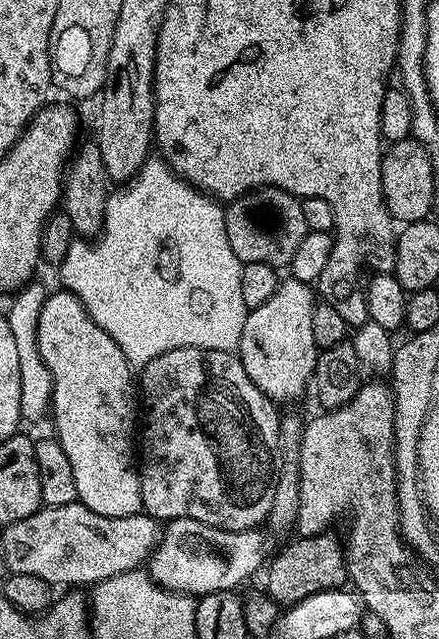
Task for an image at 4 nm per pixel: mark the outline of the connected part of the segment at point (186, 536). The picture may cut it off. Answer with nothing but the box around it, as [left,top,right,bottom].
[146,518,269,596]

